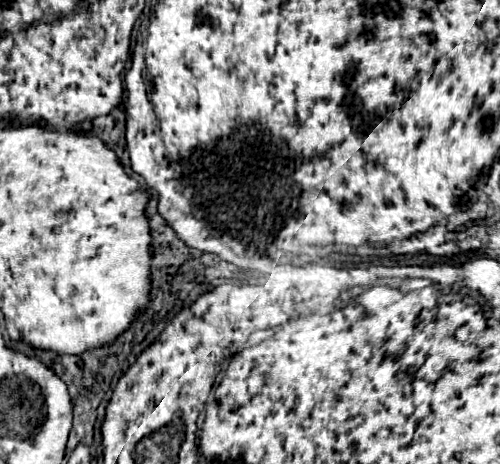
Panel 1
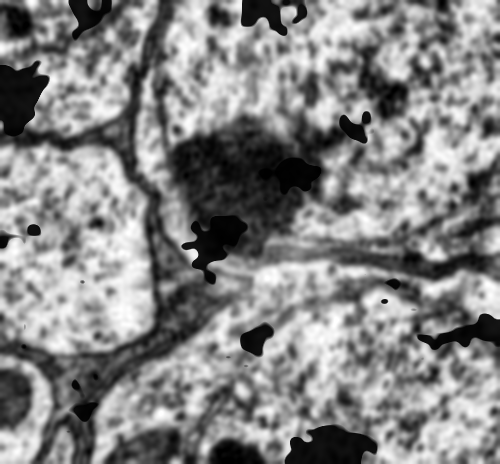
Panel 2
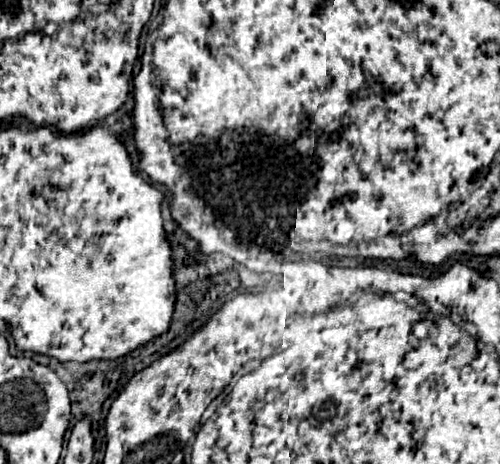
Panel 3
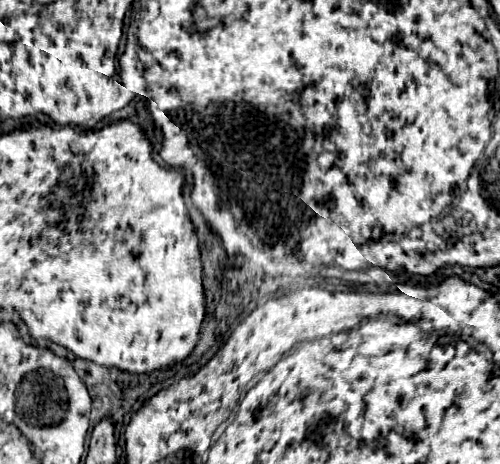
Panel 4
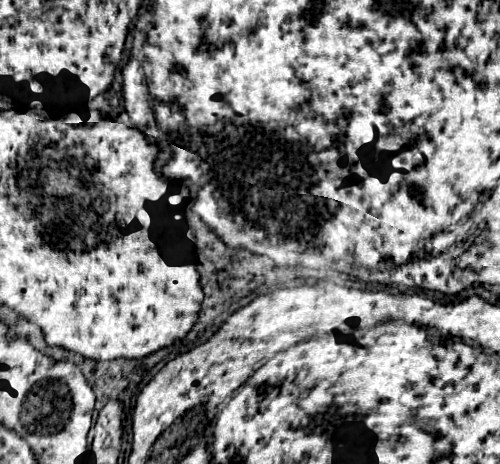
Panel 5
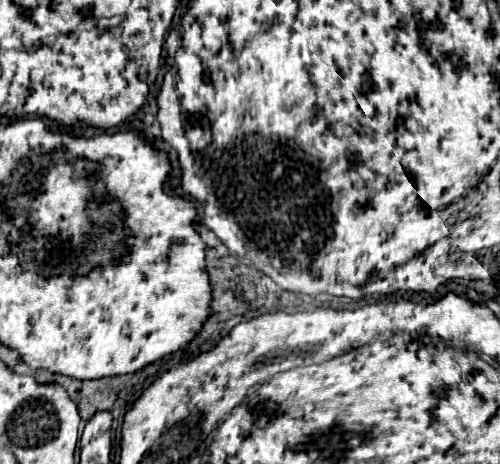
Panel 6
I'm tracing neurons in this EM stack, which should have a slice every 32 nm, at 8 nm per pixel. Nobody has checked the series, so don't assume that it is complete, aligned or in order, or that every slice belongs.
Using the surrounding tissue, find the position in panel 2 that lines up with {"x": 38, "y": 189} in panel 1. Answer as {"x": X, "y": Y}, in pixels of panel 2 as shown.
{"x": 47, "y": 202}

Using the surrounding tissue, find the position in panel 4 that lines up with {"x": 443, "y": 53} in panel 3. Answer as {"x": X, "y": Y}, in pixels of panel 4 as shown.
{"x": 424, "y": 59}

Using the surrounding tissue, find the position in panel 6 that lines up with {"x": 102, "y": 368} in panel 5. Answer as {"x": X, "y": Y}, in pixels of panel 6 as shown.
{"x": 88, "y": 384}

